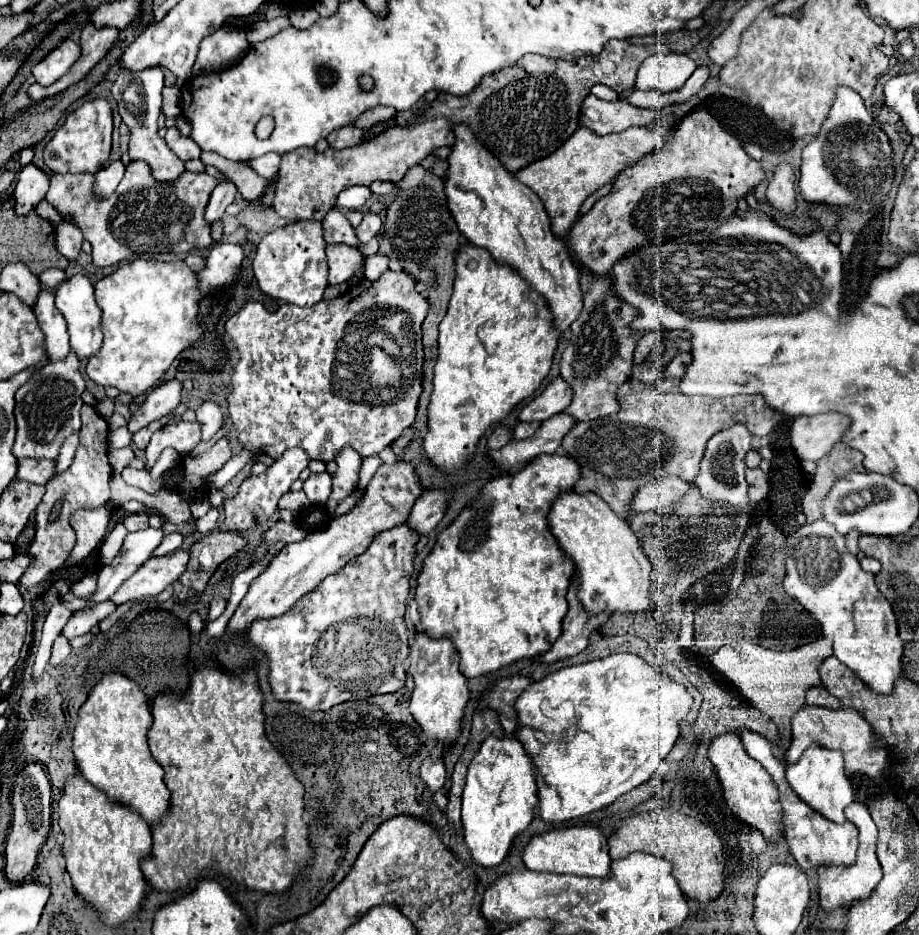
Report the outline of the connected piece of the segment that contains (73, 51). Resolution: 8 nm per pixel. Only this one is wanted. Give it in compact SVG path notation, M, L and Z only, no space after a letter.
M65 40L33 68L33 76L41 86L49 86L55 80L59 80L79 60L79 56L81 56L81 46L75 44L73 40Z

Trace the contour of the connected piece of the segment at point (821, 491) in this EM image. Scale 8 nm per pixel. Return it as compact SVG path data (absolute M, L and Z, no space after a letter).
M843 442L835 444L835 448L831 450L829 456L821 458L817 462L817 472L813 474L813 480L809 484L809 488L803 492L803 512L807 516L807 522L813 522L817 518L821 518L821 510L819 510L819 502L825 498L825 494L829 492L829 488L833 486L833 482L837 478L843 478L847 472L863 472L863 464L861 464L863 456L859 452L855 452L853 448L847 448Z

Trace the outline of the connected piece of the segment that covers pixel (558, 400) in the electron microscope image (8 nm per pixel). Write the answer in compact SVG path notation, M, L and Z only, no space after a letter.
M559 376L547 384L547 388L533 398L519 414L523 422L545 422L551 416L563 412L573 400L571 386Z

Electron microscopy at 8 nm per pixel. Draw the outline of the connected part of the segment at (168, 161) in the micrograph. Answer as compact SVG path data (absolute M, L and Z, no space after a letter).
M149 68L143 72L127 72L119 70L117 80L113 82L113 98L117 100L117 110L121 120L129 126L131 140L129 140L129 158L147 162L153 180L157 182L175 182L185 172L183 160L179 160L165 140L159 136L157 118L161 114L161 90L163 90L163 72L159 68Z

